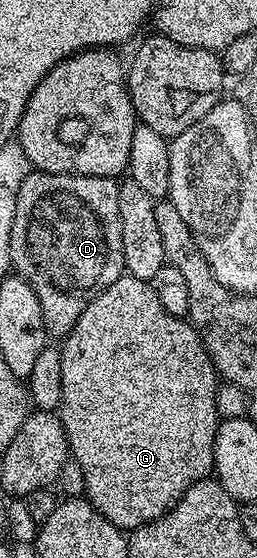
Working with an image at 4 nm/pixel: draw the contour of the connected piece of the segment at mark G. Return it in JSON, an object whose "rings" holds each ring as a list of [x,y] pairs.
{"rings":[[[129,276],[117,278],[107,290],[97,294],[92,304],[84,308],[80,320],[76,320],[76,324],[70,329],[70,333],[65,335],[63,342],[66,343],[61,343],[60,349],[64,368],[64,396],[60,407],[60,417],[66,429],[69,453],[83,472],[85,497],[119,530],[123,532],[135,530],[136,527],[148,524],[168,513],[181,500],[184,492],[192,488],[192,484],[196,484],[213,471],[214,441],[220,421],[216,408],[216,396],[220,385],[219,375],[210,363],[210,357],[200,340],[198,331],[186,318],[177,318],[169,314],[160,304],[149,281],[140,278]]]}

